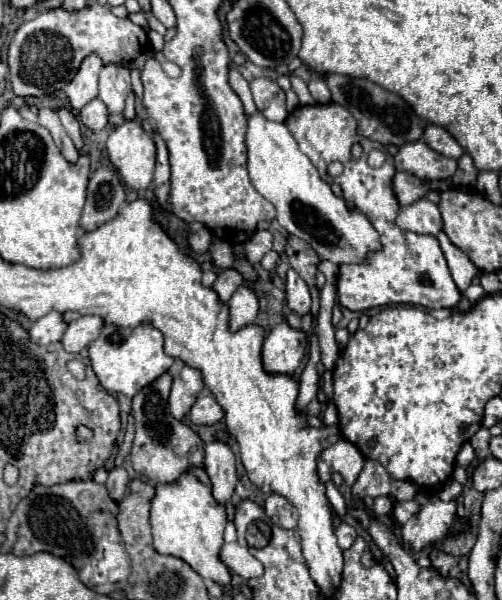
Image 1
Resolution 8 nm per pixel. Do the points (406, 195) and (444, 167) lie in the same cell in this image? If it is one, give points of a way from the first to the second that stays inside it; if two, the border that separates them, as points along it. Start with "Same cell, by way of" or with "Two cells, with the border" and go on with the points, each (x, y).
Two cells, with the border (396, 171), (409, 172), (409, 174), (414, 174), (415, 176), (417, 176), (417, 178), (421, 178), (421, 180), (428, 181), (430, 183)

